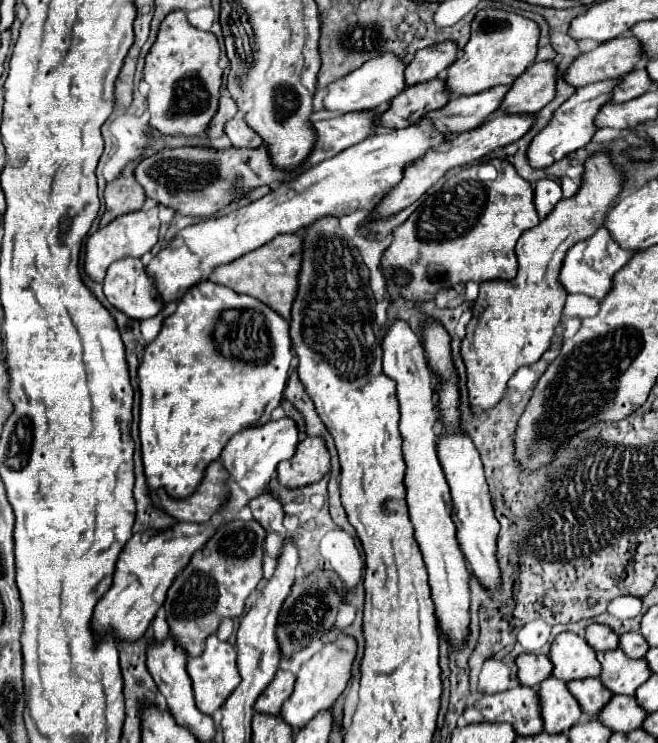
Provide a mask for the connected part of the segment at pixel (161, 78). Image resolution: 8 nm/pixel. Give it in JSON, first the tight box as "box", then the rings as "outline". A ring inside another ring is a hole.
{"box":[144,10,222,136],"outline":[[[182,10],[168,14],[144,66],[144,82],[150,86],[150,126],[168,136],[202,136],[218,110],[222,86],[222,68],[218,60],[220,46],[212,32],[194,28]]]}

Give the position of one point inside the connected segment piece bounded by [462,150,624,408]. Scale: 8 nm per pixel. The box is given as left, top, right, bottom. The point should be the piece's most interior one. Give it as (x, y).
(513, 321)

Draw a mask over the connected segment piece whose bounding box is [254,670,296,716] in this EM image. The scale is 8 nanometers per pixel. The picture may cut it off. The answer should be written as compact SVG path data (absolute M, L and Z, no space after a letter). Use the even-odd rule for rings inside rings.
M278 670L274 680L266 686L266 690L256 700L254 710L262 712L262 714L274 714L276 716L280 712L280 706L284 704L284 700L290 698L294 682L296 682L296 676L292 672Z

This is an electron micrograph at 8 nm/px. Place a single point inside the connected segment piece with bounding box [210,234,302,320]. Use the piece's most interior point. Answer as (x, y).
(268, 274)

